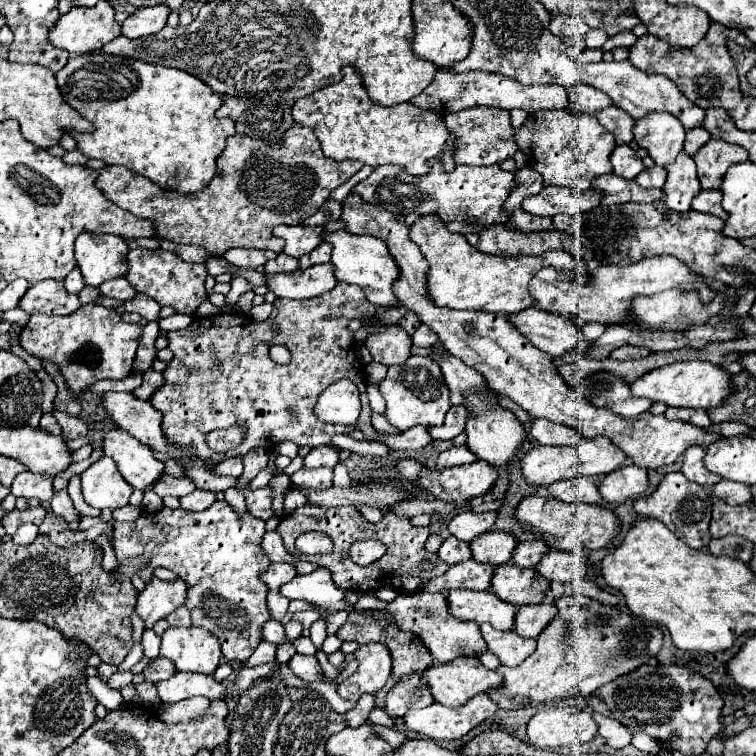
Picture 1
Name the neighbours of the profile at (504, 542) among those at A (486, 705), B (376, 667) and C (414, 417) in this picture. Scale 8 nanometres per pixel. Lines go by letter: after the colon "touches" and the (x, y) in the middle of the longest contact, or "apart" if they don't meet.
A: apart
B: apart
C: apart

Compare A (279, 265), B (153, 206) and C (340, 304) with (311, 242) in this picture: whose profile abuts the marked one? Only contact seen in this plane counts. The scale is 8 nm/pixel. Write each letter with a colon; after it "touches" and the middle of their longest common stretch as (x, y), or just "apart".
A: touches (290, 256)
B: touches (280, 237)
C: apart

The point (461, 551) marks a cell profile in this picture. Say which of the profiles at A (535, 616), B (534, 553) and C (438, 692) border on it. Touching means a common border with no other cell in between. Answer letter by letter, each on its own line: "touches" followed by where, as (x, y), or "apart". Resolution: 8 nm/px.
A: apart
B: apart
C: apart

